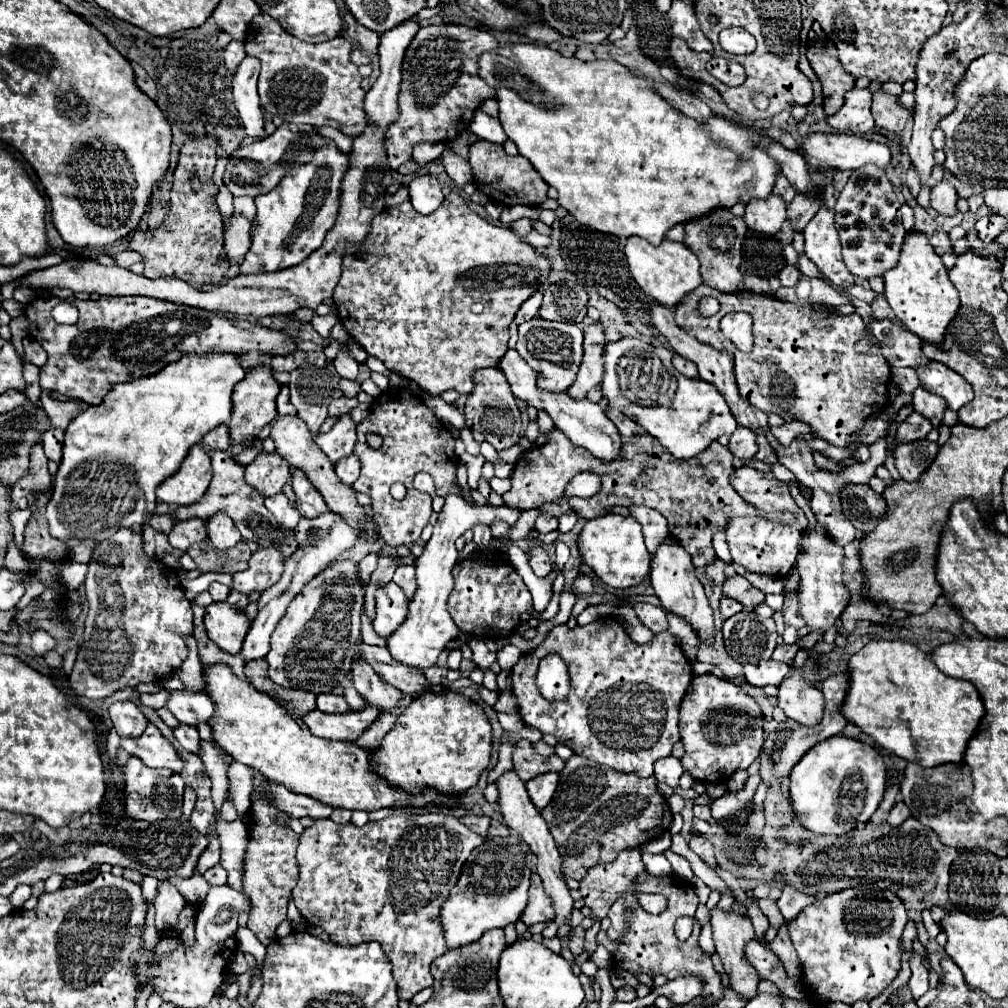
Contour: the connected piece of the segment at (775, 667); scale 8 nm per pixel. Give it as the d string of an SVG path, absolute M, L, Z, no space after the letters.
M774 659L760 661L756 665L744 665L746 681L754 687L766 687L766 685L780 685L782 679L790 673L790 667L786 663L778 663Z

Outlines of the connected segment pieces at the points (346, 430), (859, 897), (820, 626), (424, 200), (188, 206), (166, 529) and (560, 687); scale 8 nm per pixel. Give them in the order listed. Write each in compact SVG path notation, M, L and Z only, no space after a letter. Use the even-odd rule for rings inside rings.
M350 415L338 417L334 427L324 435L316 435L314 441L330 457L330 461L336 463L342 457L352 455L356 443L356 423Z
M842 889L838 893L816 899L792 923L788 923L792 943L804 967L806 995L816 1001L842 1001L854 1005L860 999L872 1001L900 973L900 937L906 925L906 907L900 899L886 901L882 897L866 897L858 889Z
M818 525L808 535L802 535L802 545L806 551L798 557L800 615L808 625L814 627L814 631L826 631L838 621L840 613L846 609L846 605L852 599L850 591L842 583L842 559L844 559L842 551L844 549L836 545Z
M432 175L414 177L408 183L408 195L410 195L412 207L422 215L436 211L436 207L440 207L440 203L444 201L442 187L438 185L436 177L432 177Z
M200 135L194 141L186 141L180 147L178 165L174 169L174 185L170 193L170 211L164 217L162 225L154 231L136 231L126 249L142 255L144 275L148 279L158 277L178 277L192 287L216 285L228 273L228 259L222 245L224 223L220 213L216 211L216 203L212 201L218 193L218 187L208 181L204 175L212 175L216 167L216 141L210 135ZM198 175L202 189L192 189L192 177ZM208 191L208 193L204 193Z
M154 515L154 517L150 519L150 525L152 525L154 529L162 531L162 533L170 533L170 529L172 529L174 521L172 521L172 517L170 517L170 515Z
M560 655L544 657L536 675L536 683L546 699L554 701L568 695L568 671L564 669L564 661L560 659Z

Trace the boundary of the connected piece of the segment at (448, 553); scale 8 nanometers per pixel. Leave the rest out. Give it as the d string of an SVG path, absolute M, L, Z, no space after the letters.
M448 495L442 513L438 515L438 521L434 525L434 535L426 543L424 553L416 559L416 581L418 591L408 607L406 621L388 637L388 651L392 657L404 665L416 667L416 669L428 669L436 663L438 655L460 637L460 629L452 623L452 617L446 609L446 599L452 591L452 567L458 563L458 551L454 547L454 541L466 531L472 529L476 523L490 525L494 519L502 517L502 509L490 507L490 505L470 505L464 501L464 497Z

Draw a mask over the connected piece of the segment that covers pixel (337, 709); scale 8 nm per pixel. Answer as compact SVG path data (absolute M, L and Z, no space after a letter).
M328 693L328 695L318 695L318 709L322 711L322 713L346 713L346 711L350 711L350 707L348 707L348 703L346 703L346 699L340 695L332 695L332 693Z

